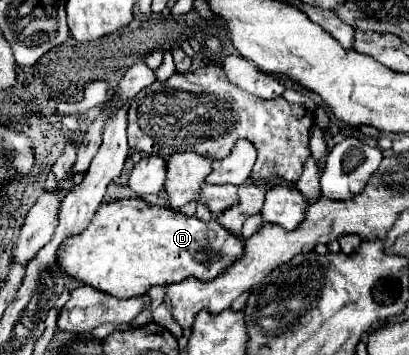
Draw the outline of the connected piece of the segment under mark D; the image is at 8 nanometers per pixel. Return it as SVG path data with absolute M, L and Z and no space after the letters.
M124 198L102 204L88 228L62 242L58 260L70 276L84 284L116 298L134 298L150 286L180 282L188 276L214 280L242 254L244 238L220 226L216 218L204 222L166 206L150 206L142 198Z

